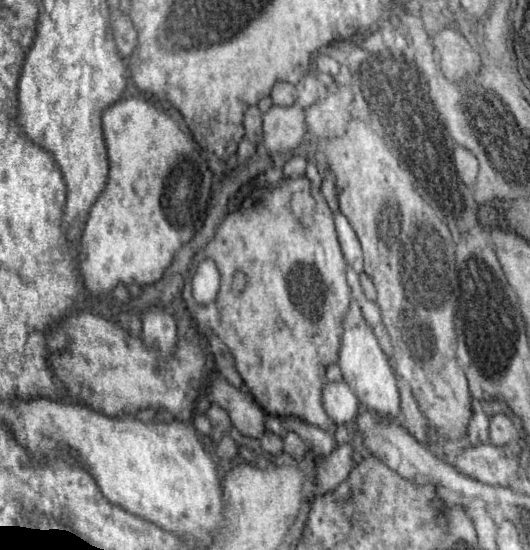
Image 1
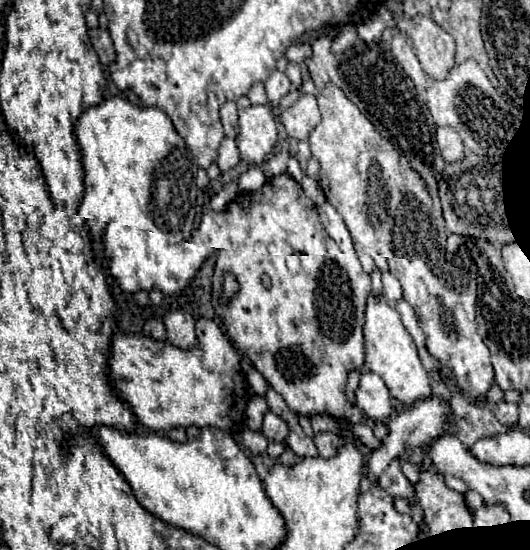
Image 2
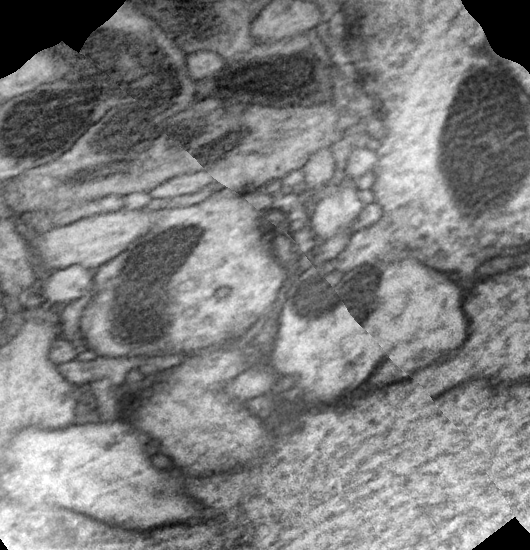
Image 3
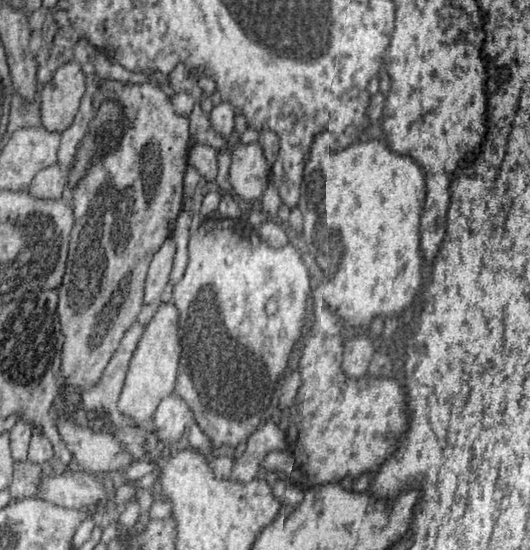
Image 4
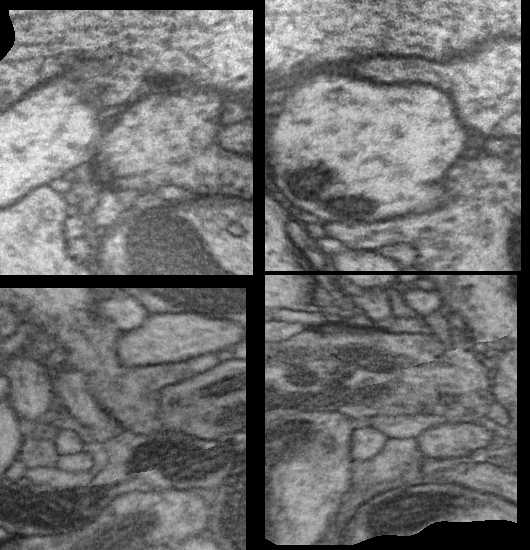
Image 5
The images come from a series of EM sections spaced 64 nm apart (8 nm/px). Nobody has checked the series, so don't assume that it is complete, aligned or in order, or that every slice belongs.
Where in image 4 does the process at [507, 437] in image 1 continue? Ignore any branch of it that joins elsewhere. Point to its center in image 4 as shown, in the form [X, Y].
[19, 436]

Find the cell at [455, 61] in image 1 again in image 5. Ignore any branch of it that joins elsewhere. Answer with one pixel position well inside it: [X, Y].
[450, 440]

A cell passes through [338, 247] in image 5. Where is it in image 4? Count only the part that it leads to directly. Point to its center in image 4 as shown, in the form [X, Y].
[270, 202]

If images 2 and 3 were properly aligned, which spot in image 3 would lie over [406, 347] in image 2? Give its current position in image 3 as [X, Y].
[81, 228]

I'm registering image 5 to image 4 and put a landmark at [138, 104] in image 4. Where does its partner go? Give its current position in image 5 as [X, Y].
[459, 376]

